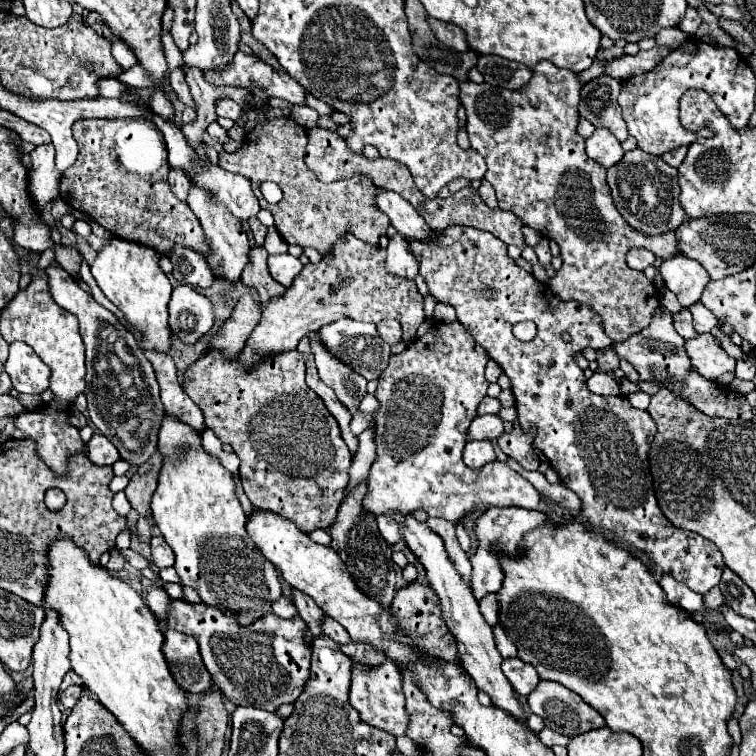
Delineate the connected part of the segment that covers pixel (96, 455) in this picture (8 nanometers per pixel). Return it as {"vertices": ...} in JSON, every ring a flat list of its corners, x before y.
{"vertices":[[95,433,87,443,87,457,95,465,113,465,119,459,119,451,105,435]]}

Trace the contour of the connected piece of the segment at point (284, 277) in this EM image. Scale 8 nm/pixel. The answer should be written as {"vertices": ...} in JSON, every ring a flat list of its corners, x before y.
{"vertices":[[289,253,269,257,269,273,275,277,277,283,285,287,293,283,293,279,301,273,301,269,303,269,303,263,297,257,291,257]]}

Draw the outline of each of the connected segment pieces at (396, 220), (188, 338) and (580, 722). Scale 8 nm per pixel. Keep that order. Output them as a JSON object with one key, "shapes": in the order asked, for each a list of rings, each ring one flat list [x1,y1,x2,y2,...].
{"shapes":[[[377,189,375,205,391,219,391,225,397,229,397,233,415,239,427,239,431,235,431,229,425,225,421,215,405,199,401,199,399,193]],[[177,285,169,301,169,327,183,343,199,341,213,327,211,301,187,285]],[[539,681,527,703,533,713,545,719,547,727,567,737,605,727,605,719,591,705,555,681]]]}

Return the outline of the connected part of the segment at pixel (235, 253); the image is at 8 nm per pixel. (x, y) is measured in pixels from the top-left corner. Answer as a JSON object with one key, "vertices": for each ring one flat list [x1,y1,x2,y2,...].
{"vertices":[[191,187,189,197,187,197,187,205,191,207,191,211,197,215,197,219,201,221,201,227,205,231,205,237,209,237,209,253,207,253,207,263,211,265,215,277,221,281,223,287,223,295,231,297,231,293,235,291,235,285,241,279,241,273,245,269,245,265,249,263,249,239,247,233,241,225,241,221,237,217,233,217,229,213,229,209,225,209,223,205,211,203,205,195,205,191,201,191,199,187]]}

